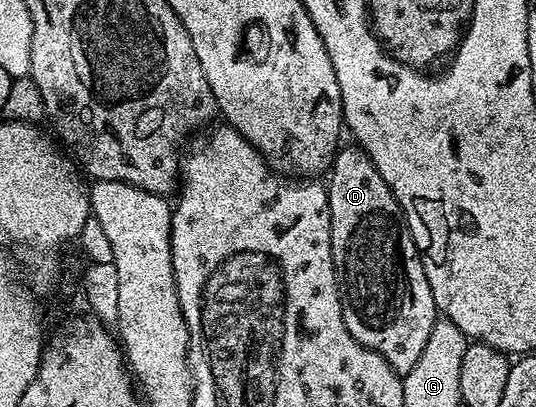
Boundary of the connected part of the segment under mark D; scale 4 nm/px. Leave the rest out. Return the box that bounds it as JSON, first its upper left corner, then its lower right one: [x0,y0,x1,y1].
[327,143,439,374]

